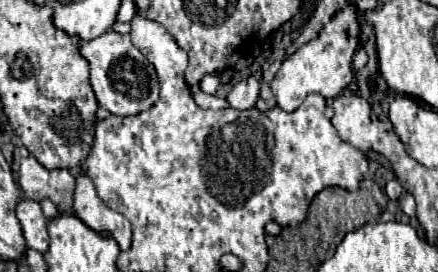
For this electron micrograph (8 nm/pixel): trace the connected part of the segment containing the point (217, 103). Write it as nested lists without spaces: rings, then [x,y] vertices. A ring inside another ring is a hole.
[[[196,90],[196,104],[198,104],[200,108],[226,108],[226,106],[228,106],[228,102],[226,102],[224,98],[204,94],[202,90]]]

